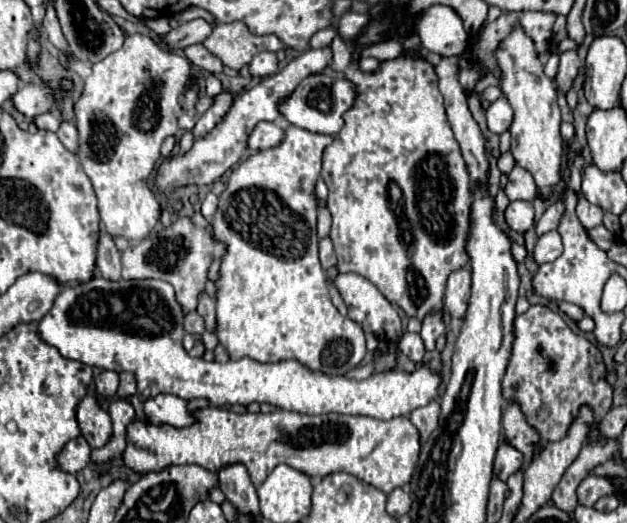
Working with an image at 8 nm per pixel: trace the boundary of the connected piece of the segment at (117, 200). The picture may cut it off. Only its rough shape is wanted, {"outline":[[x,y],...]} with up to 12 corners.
{"outline":[[128,35],[76,103],[102,225],[142,241],[190,63]]}

